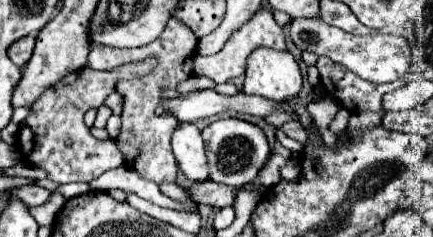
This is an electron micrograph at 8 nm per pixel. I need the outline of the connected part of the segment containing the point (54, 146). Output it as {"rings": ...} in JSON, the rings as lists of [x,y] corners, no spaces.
{"rings":[[[150,59],[144,63],[118,67],[110,73],[84,67],[64,77],[58,85],[46,89],[42,97],[32,105],[30,117],[20,125],[18,145],[22,149],[24,159],[32,165],[40,165],[42,169],[46,169],[48,177],[56,183],[92,181],[100,177],[104,171],[122,167],[126,161],[118,145],[113,139],[110,139],[109,143],[104,143],[92,137],[90,129],[84,125],[84,113],[104,103],[104,99],[114,91],[116,79],[130,75],[146,75],[154,65],[156,65],[154,59]]]}

